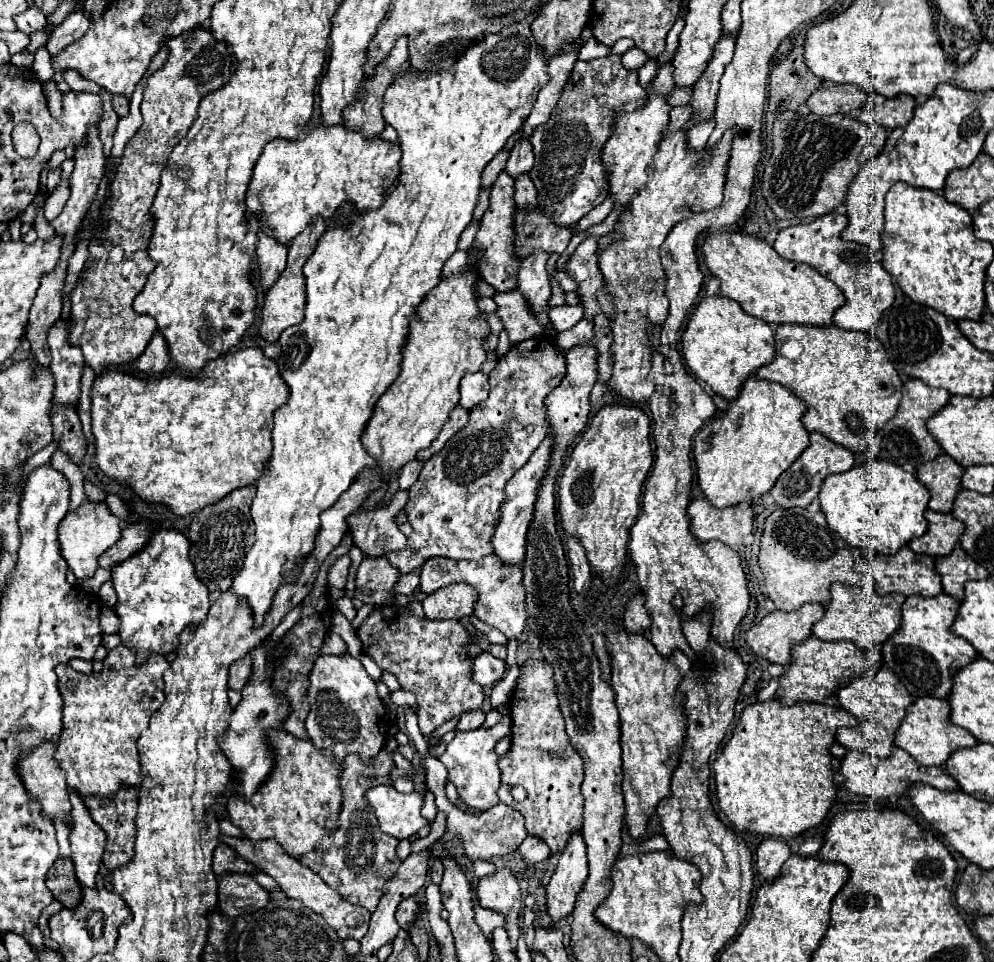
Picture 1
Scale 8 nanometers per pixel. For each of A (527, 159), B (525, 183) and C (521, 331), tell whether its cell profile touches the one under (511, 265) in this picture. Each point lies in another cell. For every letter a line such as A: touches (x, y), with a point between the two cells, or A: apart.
A: touches (509, 175)
B: touches (514, 195)
C: touches (506, 291)

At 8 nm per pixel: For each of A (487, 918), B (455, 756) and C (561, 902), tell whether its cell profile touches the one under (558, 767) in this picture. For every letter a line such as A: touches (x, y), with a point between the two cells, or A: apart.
A: apart
B: touches (500, 779)
C: touches (567, 842)

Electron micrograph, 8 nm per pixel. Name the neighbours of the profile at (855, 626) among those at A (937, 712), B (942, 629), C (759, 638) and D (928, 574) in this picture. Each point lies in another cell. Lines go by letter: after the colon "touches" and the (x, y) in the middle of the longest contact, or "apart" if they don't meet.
A: apart
B: touches (899, 626)
C: touches (817, 620)
D: touches (893, 593)

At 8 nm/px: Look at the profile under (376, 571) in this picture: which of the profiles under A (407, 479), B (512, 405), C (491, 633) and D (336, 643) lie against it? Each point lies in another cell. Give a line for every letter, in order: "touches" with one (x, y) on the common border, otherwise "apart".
A: apart
B: touches (394, 566)
C: apart
D: apart

